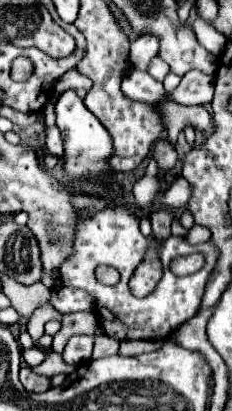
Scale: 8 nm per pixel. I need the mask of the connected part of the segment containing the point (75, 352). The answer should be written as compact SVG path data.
M100 327L96 329L96 333L94 333L94 335L72 337L72 339L68 341L68 345L66 345L66 349L64 349L64 353L62 353L64 361L66 361L66 363L70 363L70 365L80 365L80 363L84 363L84 361L86 361L86 357L90 357L90 355L92 355L94 339L96 339L98 335L104 335Z

